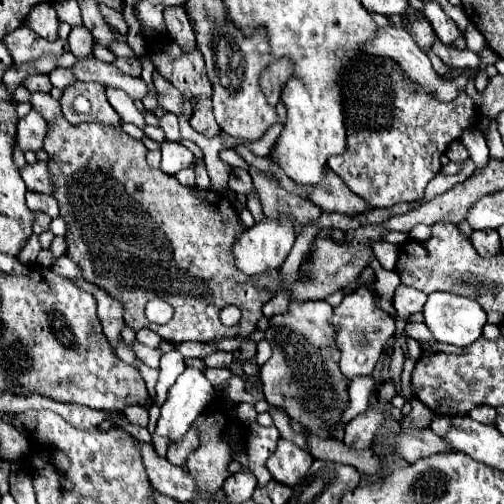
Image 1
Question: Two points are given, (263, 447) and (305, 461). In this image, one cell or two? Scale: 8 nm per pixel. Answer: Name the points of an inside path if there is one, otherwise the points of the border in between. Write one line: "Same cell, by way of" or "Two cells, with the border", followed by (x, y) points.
Two cells, with the border (272, 480), (272, 476), (266, 469), (265, 464), (270, 455), (276, 450), (278, 441), (281, 438)

